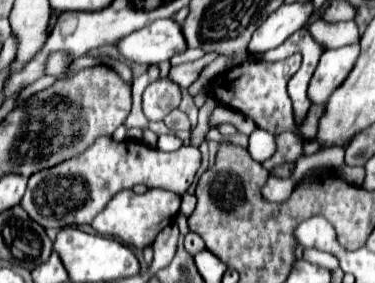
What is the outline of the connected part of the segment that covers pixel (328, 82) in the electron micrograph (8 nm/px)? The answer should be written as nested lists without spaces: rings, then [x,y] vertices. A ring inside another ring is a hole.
[[[347,45],[341,49],[327,49],[321,55],[311,83],[309,83],[309,101],[311,105],[323,105],[331,93],[345,81],[353,63],[357,61],[359,45]]]

